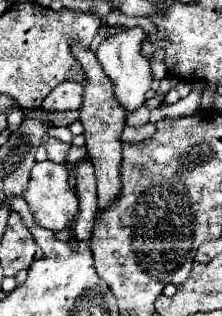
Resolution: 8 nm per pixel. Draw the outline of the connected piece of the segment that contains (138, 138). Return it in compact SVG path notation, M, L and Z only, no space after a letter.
M147 123L141 127L125 127L121 133L121 141L123 143L141 143L145 139L149 139L155 133L155 125Z

